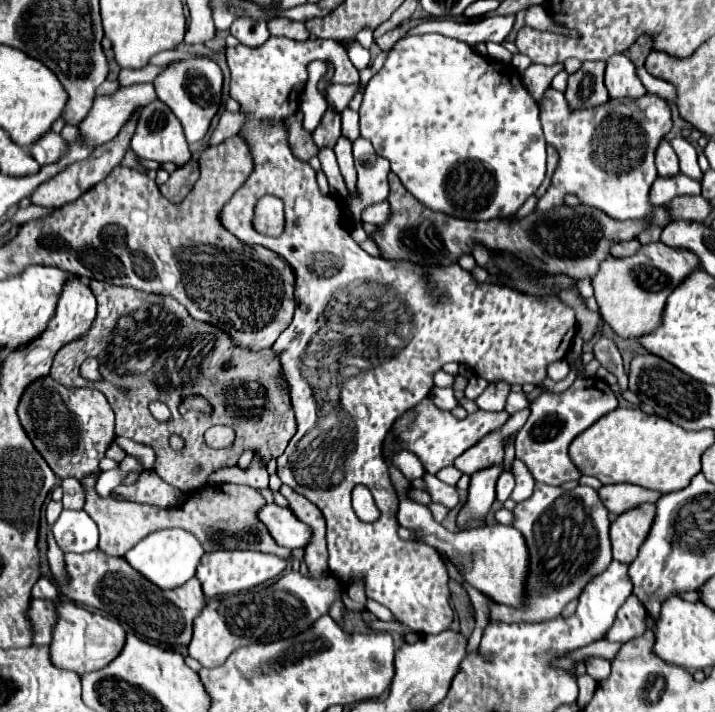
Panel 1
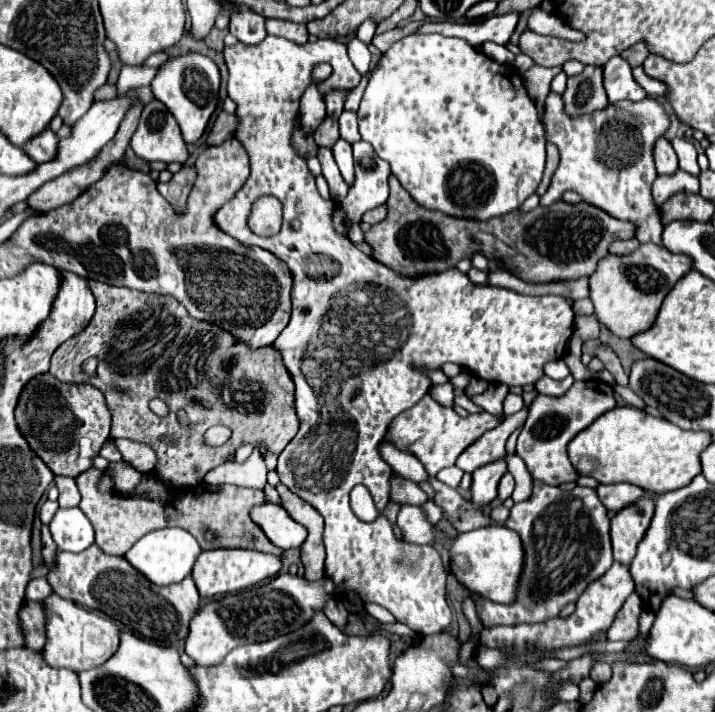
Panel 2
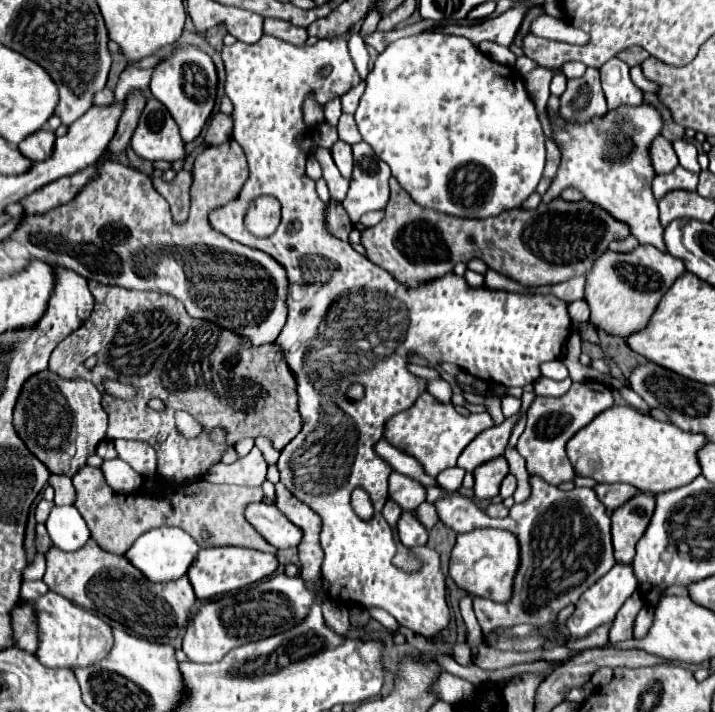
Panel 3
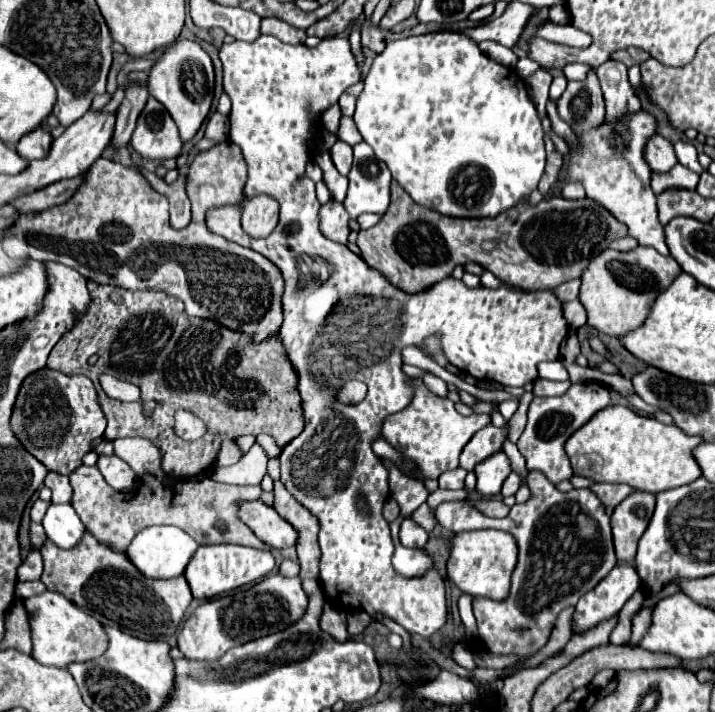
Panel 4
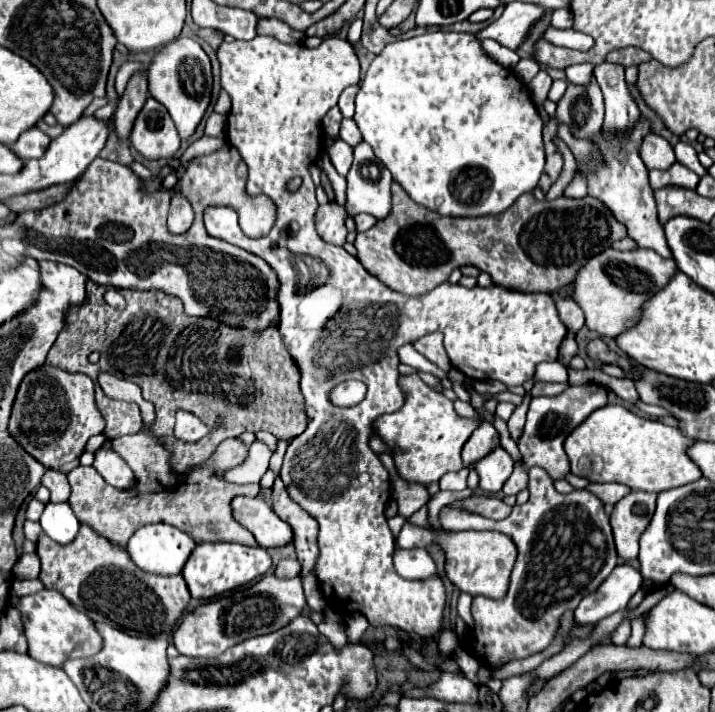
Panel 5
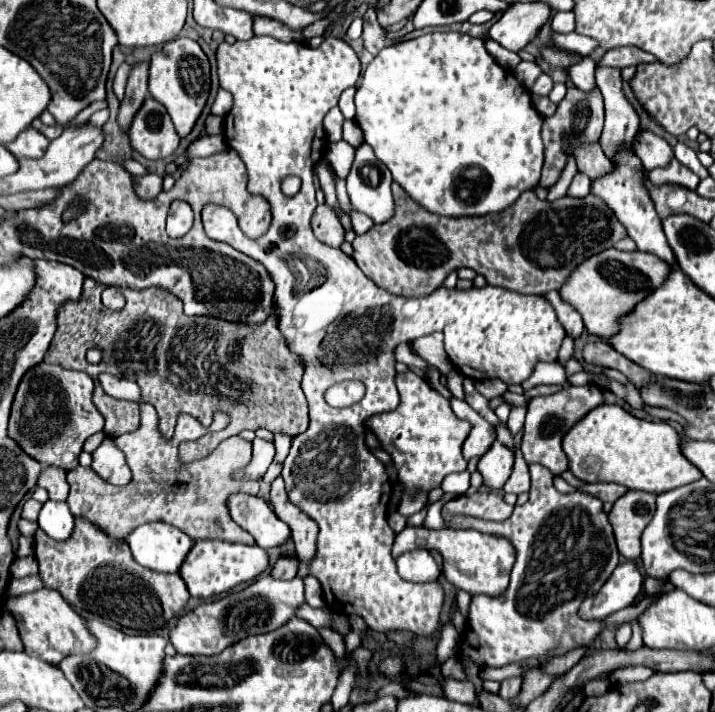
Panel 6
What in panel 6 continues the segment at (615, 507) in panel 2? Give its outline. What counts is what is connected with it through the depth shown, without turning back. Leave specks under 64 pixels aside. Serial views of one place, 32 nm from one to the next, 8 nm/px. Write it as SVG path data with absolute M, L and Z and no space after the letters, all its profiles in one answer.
M582 484L578 490L596 496L602 502L616 502L626 492L626 488L620 484Z

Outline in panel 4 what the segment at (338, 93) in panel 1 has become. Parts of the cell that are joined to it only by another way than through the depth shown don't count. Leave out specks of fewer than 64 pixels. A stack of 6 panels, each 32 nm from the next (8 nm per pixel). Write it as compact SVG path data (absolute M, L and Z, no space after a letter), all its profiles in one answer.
M334 104L332 108L328 108L326 112L324 112L324 116L322 116L322 126L328 130L328 132L332 132L332 134L336 134L338 132L338 124L340 124L340 106L338 104Z

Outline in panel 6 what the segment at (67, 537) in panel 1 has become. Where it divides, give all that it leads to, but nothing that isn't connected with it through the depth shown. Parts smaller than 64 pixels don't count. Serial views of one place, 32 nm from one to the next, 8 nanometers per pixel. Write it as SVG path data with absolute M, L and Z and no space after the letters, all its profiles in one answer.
M46 500L42 504L38 524L54 540L66 540L74 530L74 516L66 502Z

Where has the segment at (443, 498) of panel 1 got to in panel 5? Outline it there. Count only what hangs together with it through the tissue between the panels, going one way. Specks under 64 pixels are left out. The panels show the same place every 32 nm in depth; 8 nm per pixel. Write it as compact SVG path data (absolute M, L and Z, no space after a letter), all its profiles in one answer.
M530 468L528 474L530 500L514 506L512 514L504 520L488 520L448 506L440 512L444 530L502 532L508 534L518 548L508 594L500 600L484 596L472 598L474 632L470 630L464 648L488 666L522 660L546 650L560 630L562 614L576 610L576 604L580 604L586 594L596 592L618 564L610 520L602 502L588 490L560 494L542 468Z

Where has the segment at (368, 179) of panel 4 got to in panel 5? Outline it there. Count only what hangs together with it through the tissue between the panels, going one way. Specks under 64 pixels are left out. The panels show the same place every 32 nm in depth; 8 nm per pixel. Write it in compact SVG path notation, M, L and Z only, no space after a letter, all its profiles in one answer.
M360 142L354 148L354 164L346 176L348 180L348 204L350 216L366 212L376 220L384 220L392 208L390 184L392 176L388 168L376 160L372 148Z

